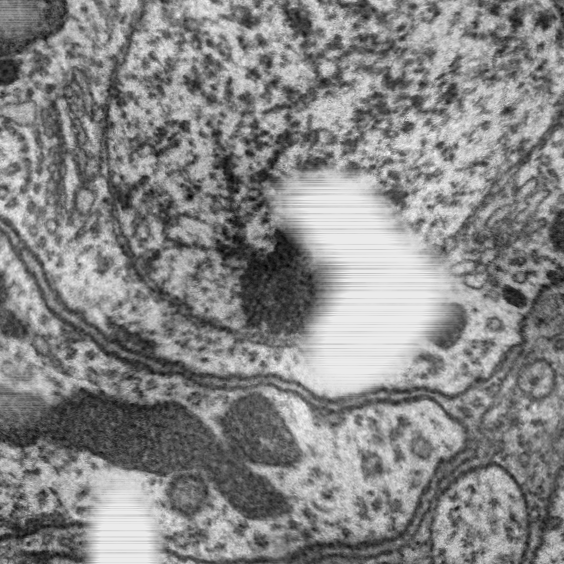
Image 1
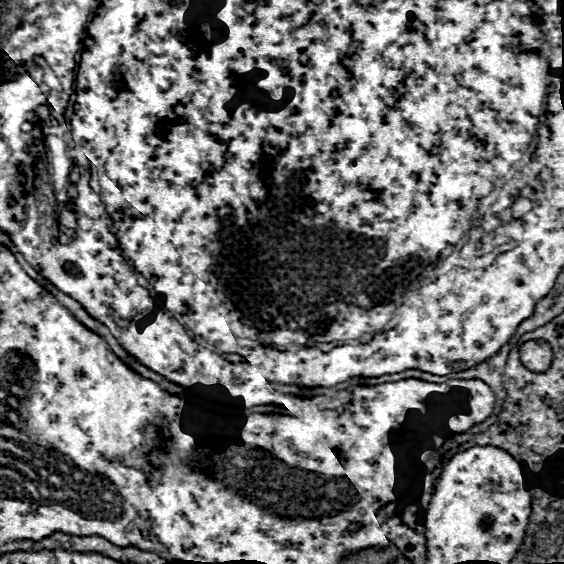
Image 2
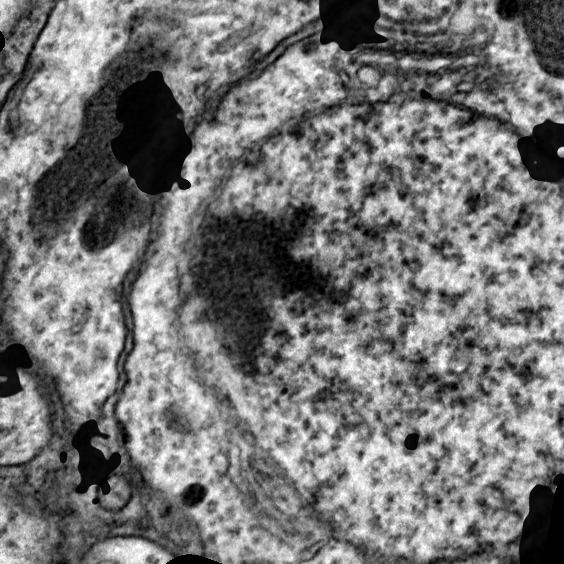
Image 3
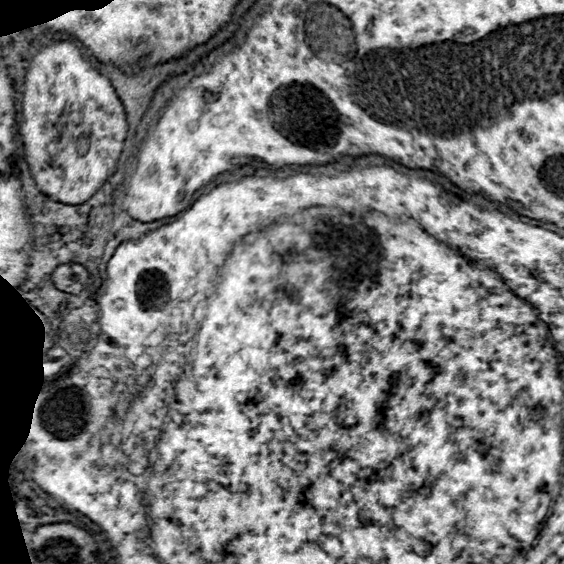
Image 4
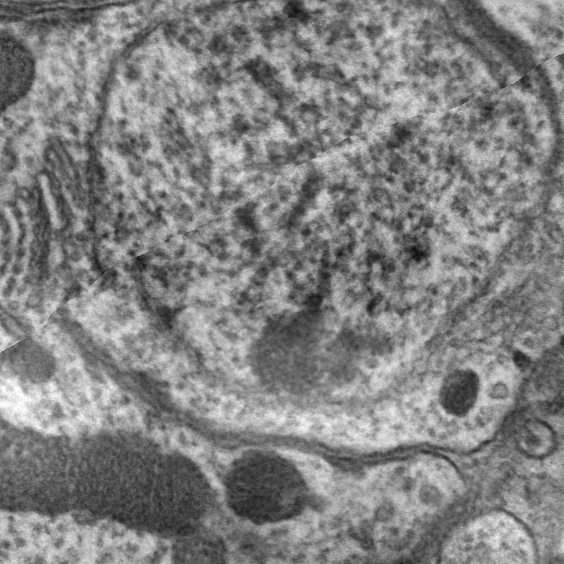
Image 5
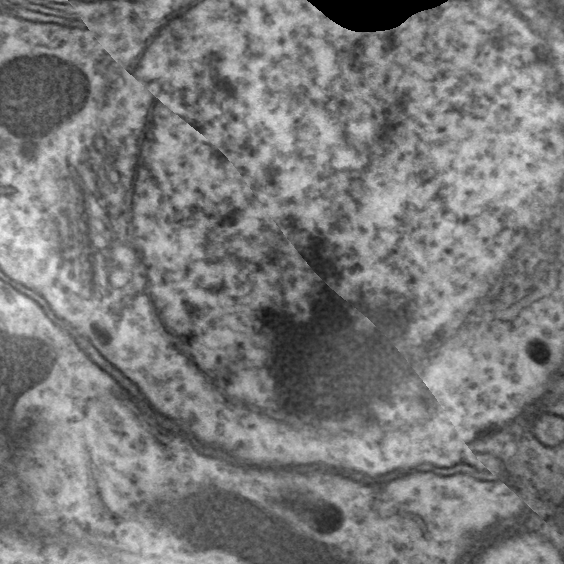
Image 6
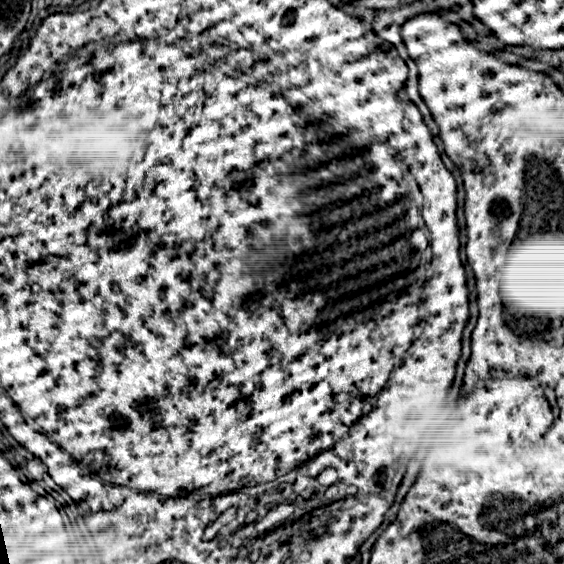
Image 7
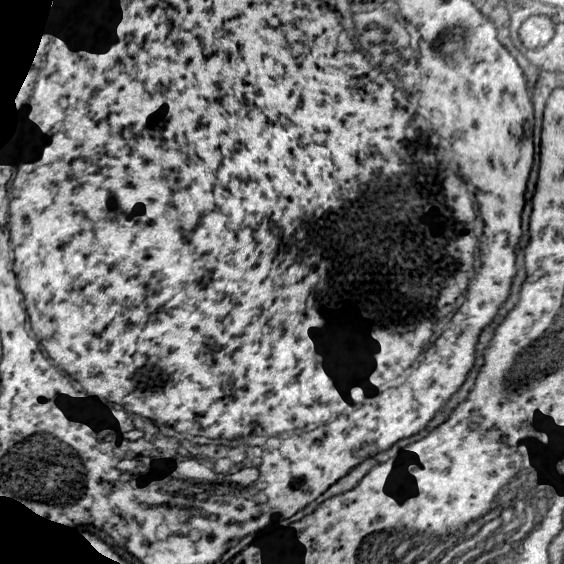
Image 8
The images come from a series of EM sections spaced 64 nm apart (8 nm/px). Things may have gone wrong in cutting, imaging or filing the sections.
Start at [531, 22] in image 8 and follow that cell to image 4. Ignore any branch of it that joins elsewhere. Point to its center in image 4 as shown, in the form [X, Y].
[71, 278]

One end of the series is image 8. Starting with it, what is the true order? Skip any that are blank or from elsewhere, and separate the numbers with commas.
8, 2, 7, 6, 3, 1, 5, 4

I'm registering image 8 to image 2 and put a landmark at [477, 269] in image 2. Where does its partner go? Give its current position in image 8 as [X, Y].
[431, 82]

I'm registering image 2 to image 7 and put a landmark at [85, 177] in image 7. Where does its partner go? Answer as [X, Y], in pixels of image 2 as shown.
[424, 30]

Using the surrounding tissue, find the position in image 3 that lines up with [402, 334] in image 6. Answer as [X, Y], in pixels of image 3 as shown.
[232, 364]

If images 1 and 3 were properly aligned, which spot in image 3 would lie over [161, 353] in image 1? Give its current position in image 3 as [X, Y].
[214, 130]

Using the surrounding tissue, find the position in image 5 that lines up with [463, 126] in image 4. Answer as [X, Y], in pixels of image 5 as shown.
[113, 435]

